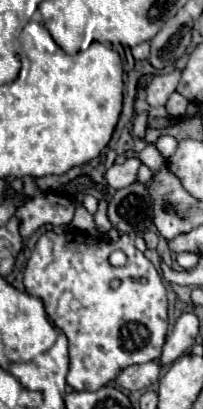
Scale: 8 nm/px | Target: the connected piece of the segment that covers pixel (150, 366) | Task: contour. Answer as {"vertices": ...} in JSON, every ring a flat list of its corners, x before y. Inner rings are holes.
{"vertices":[[156,362,134,364,120,372,118,384,128,390,142,390,142,388,148,388,150,384,154,384,158,380,158,376,160,376,160,368]]}

